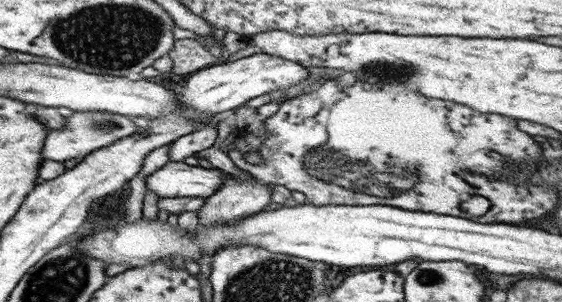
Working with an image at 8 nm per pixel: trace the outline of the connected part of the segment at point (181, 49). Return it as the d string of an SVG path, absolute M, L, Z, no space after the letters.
M191 38L175 39L172 49L167 56L171 59L171 72L175 75L191 75L197 70L205 69L212 65L219 65L238 58L248 57L262 52L256 46L246 45L245 49L231 54L230 57L213 56L203 49L199 42Z

